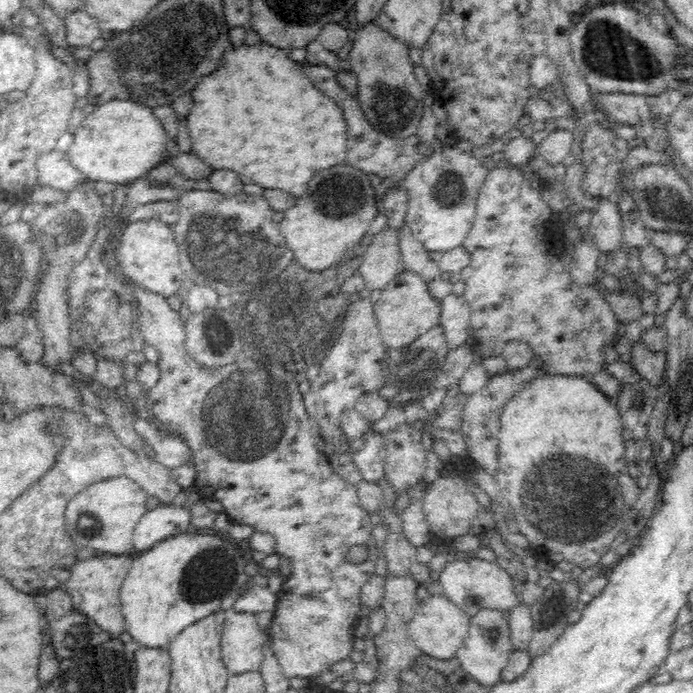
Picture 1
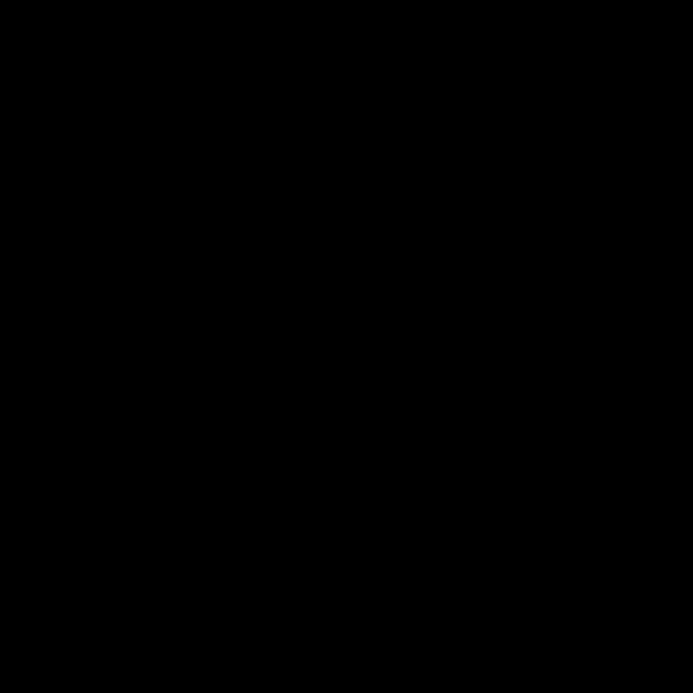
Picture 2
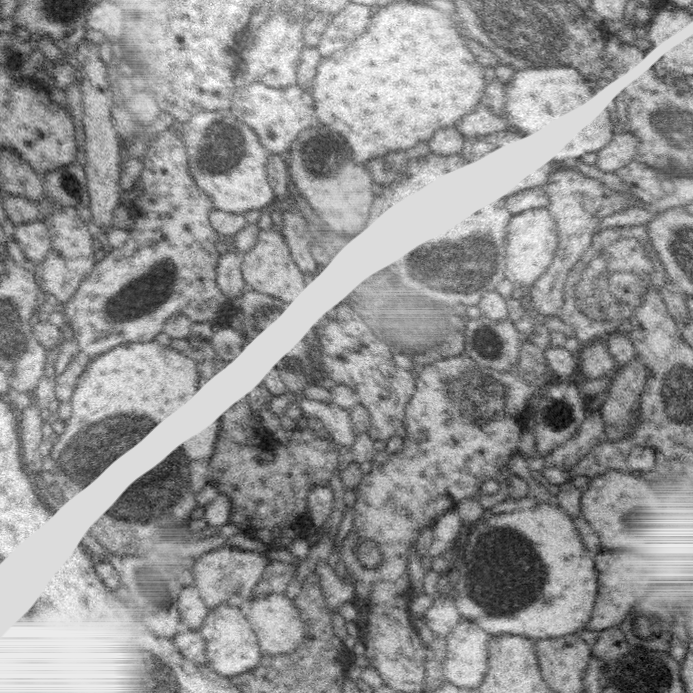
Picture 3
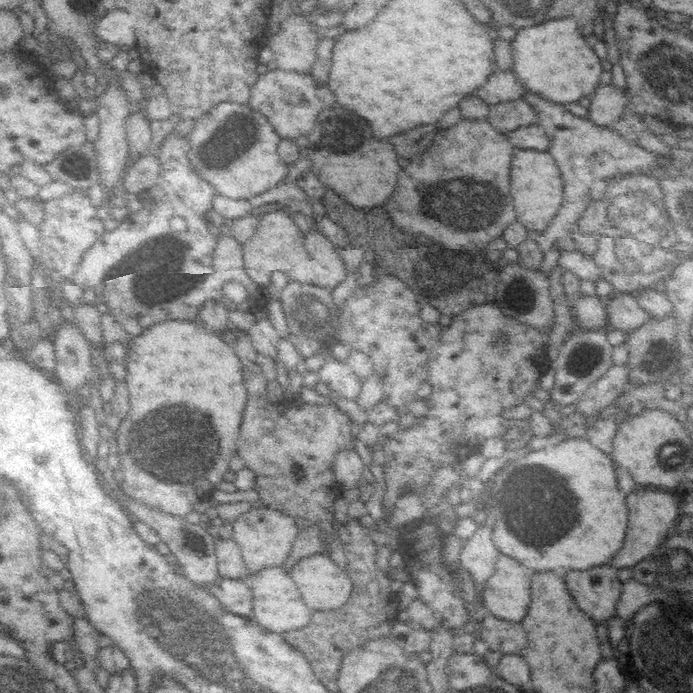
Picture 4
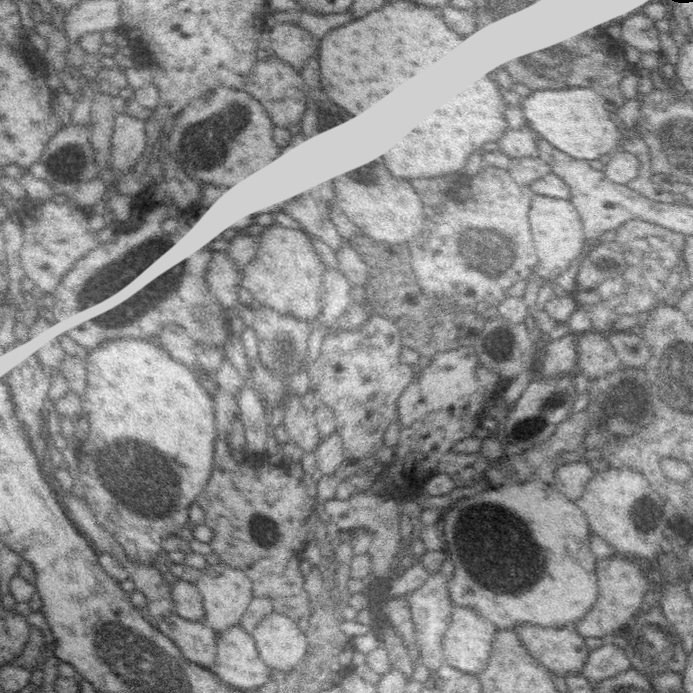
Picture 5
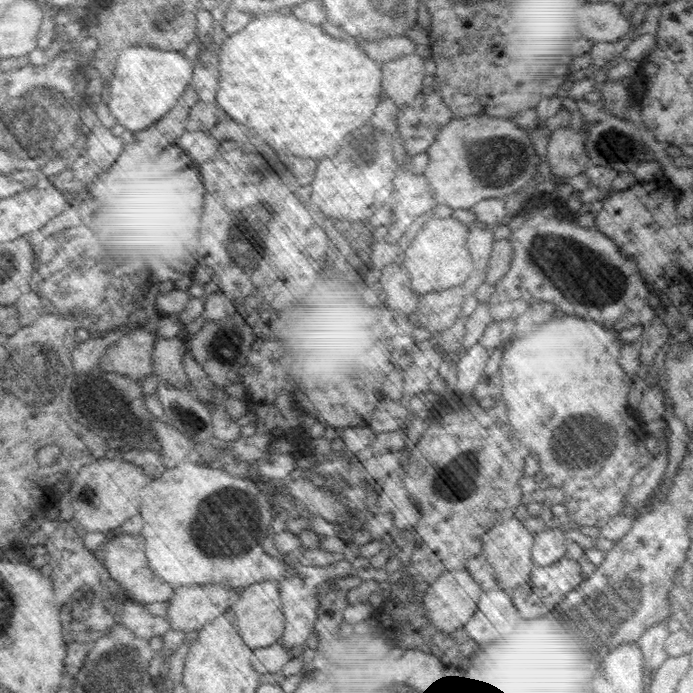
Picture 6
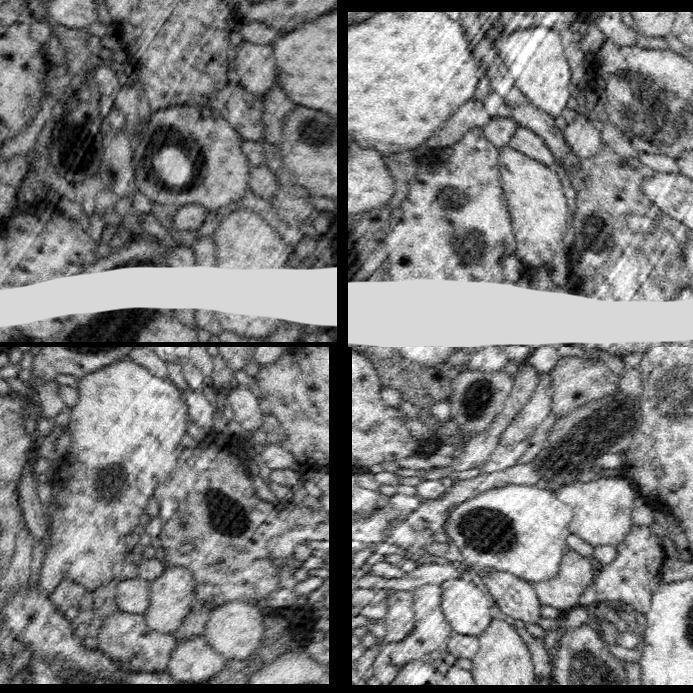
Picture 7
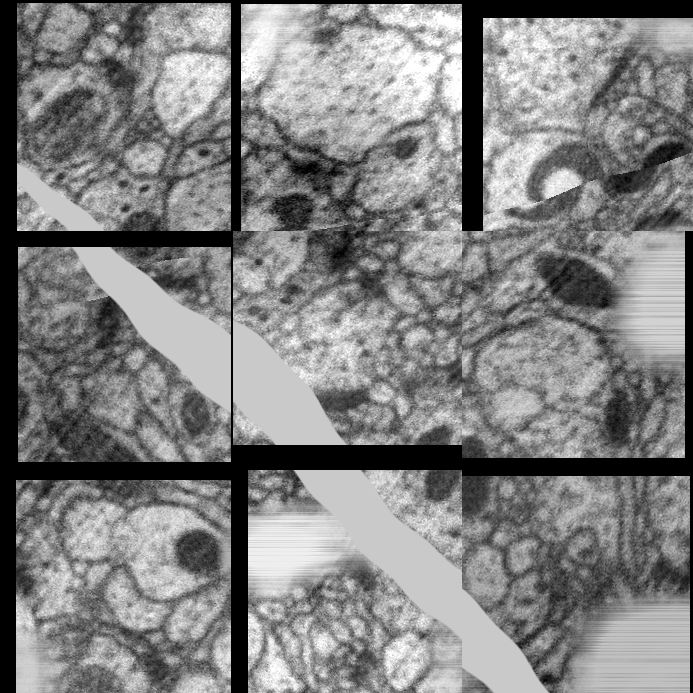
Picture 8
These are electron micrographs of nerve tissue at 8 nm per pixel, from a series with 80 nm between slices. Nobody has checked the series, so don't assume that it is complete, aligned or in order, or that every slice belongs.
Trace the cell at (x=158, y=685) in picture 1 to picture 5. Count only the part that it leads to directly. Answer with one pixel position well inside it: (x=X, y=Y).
(x=562, y=651)

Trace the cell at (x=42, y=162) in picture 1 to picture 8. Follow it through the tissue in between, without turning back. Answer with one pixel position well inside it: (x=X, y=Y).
(x=144, y=158)

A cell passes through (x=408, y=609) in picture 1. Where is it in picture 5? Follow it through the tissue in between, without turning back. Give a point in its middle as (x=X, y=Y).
(x=328, y=658)

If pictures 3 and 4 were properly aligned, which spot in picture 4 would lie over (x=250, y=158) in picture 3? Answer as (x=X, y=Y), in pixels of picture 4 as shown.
(x=265, y=142)

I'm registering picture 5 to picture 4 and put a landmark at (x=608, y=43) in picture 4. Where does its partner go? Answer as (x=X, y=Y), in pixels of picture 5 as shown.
(x=634, y=116)

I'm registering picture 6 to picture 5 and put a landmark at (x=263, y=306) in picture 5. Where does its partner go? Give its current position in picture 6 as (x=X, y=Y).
(x=456, y=287)

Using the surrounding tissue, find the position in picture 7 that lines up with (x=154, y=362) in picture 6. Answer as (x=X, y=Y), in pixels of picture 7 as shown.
(x=556, y=390)

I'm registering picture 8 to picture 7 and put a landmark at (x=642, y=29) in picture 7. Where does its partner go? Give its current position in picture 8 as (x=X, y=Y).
(x=70, y=47)

